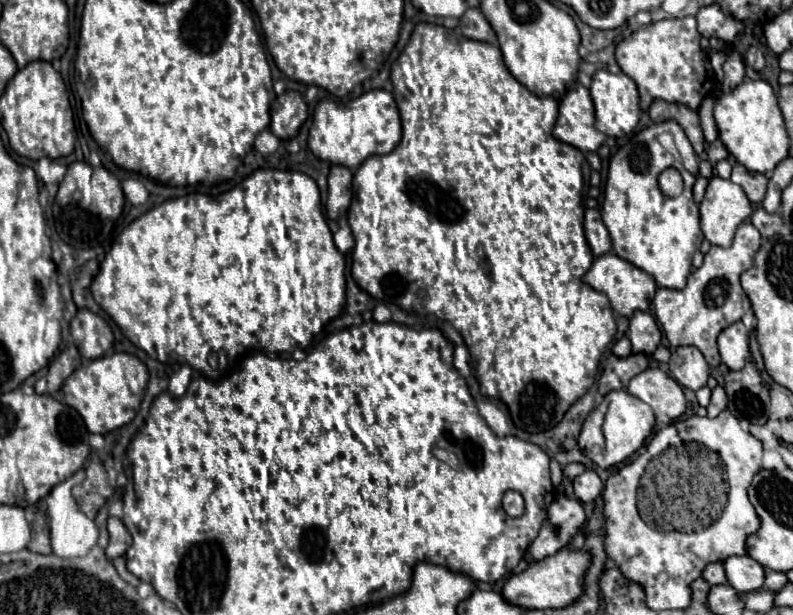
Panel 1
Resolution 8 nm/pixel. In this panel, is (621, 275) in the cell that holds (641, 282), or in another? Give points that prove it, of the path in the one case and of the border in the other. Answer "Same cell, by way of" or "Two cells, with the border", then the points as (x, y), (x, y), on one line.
Same cell, by way of (634, 287)

